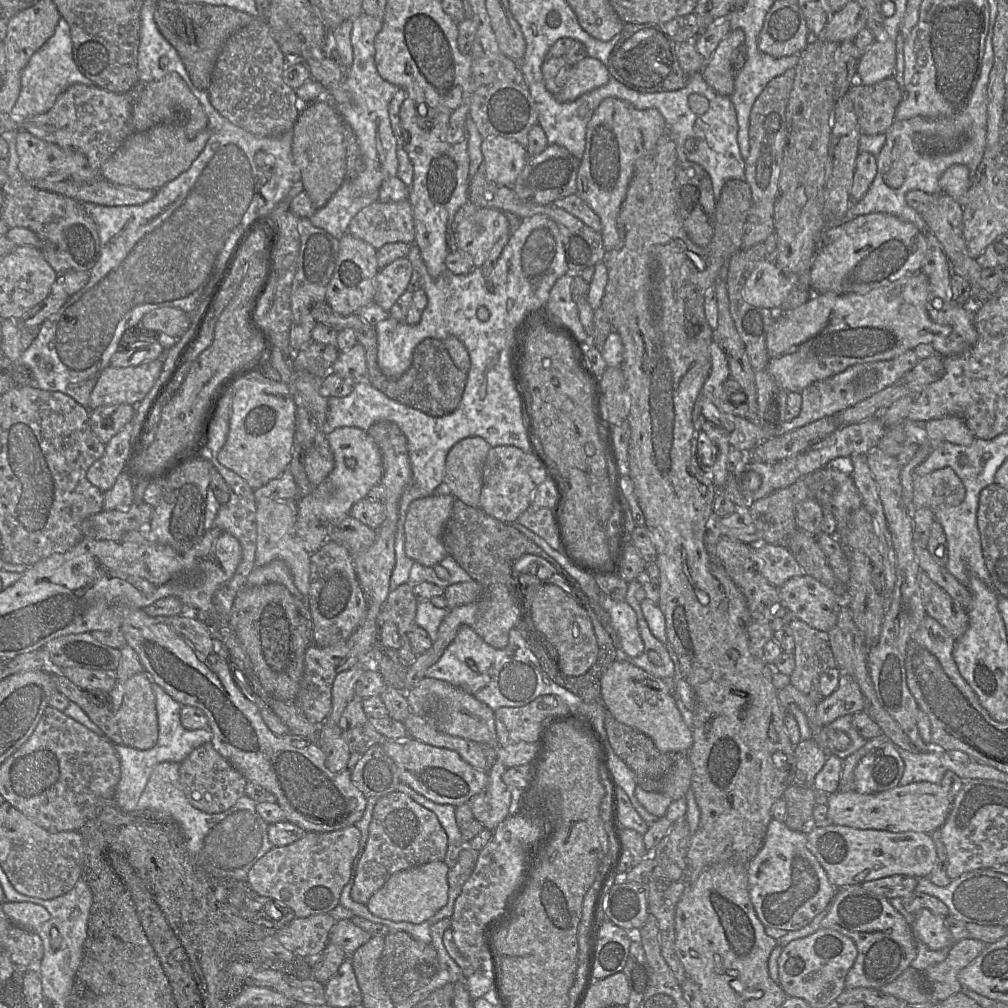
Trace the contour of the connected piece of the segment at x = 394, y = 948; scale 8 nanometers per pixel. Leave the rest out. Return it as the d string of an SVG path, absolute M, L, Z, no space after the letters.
M390 931L384 936L381 966L383 985L396 1005L409 998L432 979L439 970L439 960L431 944L420 942L404 931Z

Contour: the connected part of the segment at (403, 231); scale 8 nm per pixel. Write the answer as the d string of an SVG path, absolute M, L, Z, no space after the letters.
M409 200L368 205L352 218L348 233L376 250L395 242L413 244L415 225Z

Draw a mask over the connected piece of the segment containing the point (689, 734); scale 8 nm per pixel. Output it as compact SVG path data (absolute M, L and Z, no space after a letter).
M617 658L601 678L601 702L615 719L647 735L663 753L688 753L693 745L693 732L685 724L676 706L669 685L630 663L627 658Z

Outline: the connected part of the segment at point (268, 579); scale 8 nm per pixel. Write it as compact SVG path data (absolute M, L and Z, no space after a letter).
M273 560L270 563L255 567L249 575L246 586L260 586L268 583L283 585L295 598L302 600L308 606L302 594L295 586L293 576L287 564L282 560Z

